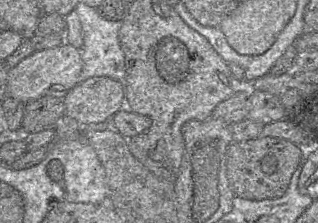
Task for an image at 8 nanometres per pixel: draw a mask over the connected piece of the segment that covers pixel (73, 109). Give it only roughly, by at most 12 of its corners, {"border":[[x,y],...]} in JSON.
{"border":[[91,77],[66,94],[64,114],[82,125],[126,107],[124,84]]}

